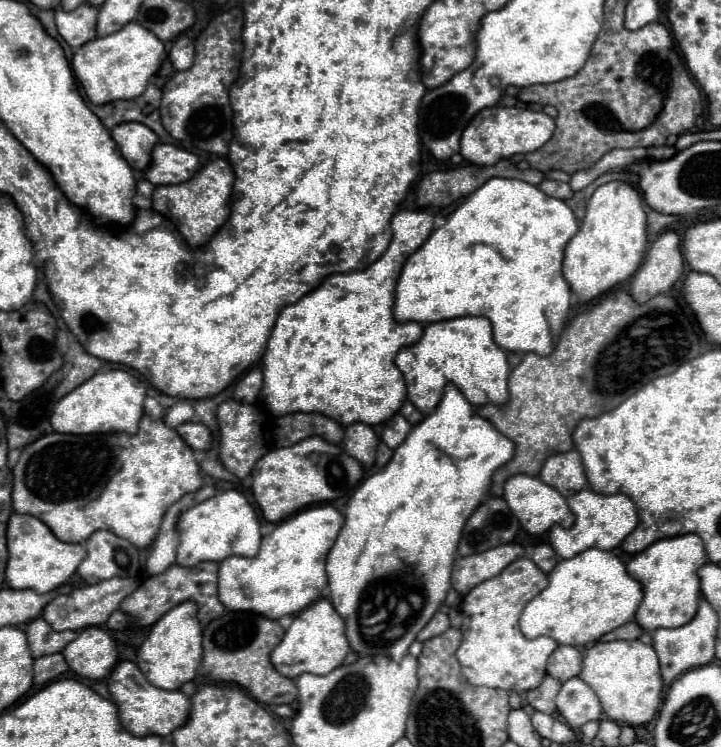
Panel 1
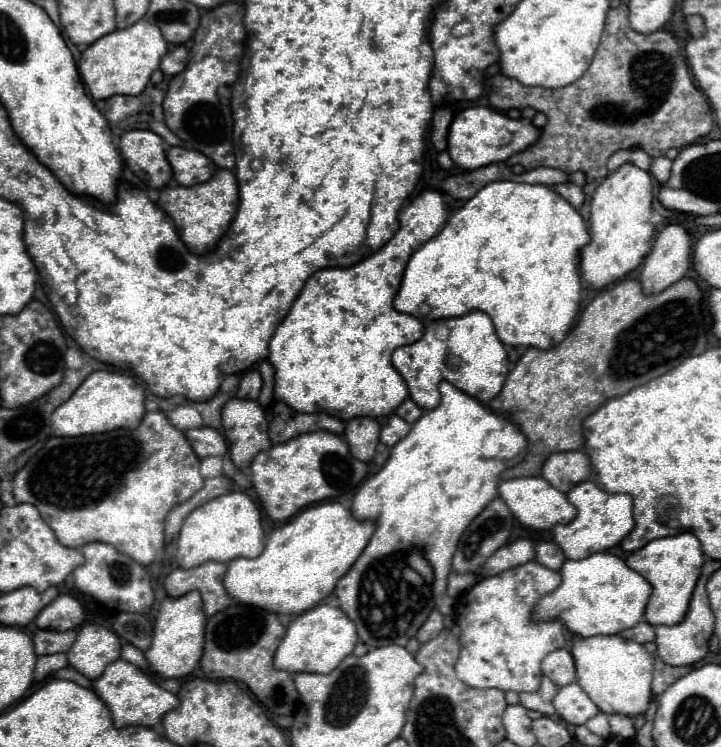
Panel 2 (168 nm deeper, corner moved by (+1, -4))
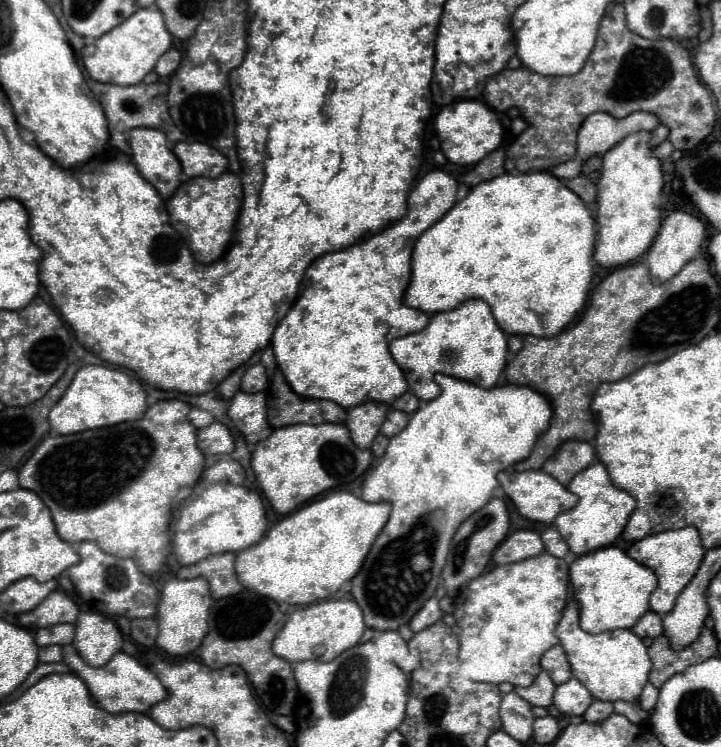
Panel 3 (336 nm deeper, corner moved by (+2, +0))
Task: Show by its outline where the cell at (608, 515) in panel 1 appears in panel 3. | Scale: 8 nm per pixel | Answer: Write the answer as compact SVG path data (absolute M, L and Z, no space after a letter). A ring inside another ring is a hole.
M594 462L592 466L588 466L580 474L576 474L572 478L572 482L568 484L568 490L572 494L576 494L580 500L574 508L562 512L554 520L554 526L564 536L564 540L568 542L568 546L574 554L586 554L586 552L598 550L602 546L610 546L622 534L630 514L636 508L636 500L626 490L616 488L612 484L612 480L606 472L606 466L602 462Z

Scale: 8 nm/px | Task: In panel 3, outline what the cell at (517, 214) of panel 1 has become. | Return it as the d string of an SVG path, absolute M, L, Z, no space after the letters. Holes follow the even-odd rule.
M548 170L542 172L524 172L524 174L502 174L496 176L488 182L482 182L478 186L474 186L468 196L460 202L456 202L434 226L430 226L418 240L412 252L412 282L406 290L404 302L410 308L418 308L424 310L428 314L436 314L436 312L444 312L444 310L452 310L456 306L460 306L466 298L480 298L484 302L490 304L492 314L498 322L498 326L508 332L508 334L522 334L522 336L556 336L566 328L566 324L570 324L575 316L583 311L588 293L591 289L592 276L594 276L594 266L592 266L592 254L594 254L594 244L596 244L596 226L594 226L594 218L590 214L590 210L586 208L586 204L582 202L582 198L578 194L574 194L564 180L556 178L554 174L550 174Z

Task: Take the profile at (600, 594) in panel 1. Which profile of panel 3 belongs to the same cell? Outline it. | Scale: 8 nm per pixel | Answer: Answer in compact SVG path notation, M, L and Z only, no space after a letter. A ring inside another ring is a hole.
M606 546L576 558L570 564L570 582L574 588L574 598L580 602L580 626L590 634L600 634L600 632L618 630L618 628L632 628L648 612L648 598L658 586L656 574L650 568L632 560L618 546Z

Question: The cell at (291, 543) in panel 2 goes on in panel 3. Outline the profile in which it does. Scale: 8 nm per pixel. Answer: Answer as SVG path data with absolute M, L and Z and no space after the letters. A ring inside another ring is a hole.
M334 490L284 516L278 524L274 524L266 532L266 536L256 546L242 550L236 556L236 574L240 578L240 584L256 594L276 600L278 604L286 602L294 606L304 606L330 598L334 592L340 590L344 582L352 580L360 572L374 540L378 538L380 530L386 526L388 516L390 516L388 502L372 504L372 502L364 502L362 498L354 496L348 490Z

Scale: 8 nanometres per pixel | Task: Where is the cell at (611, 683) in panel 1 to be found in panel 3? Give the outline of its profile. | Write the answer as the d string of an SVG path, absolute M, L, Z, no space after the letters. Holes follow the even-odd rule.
M574 598L568 600L562 620L556 628L556 636L568 656L568 662L572 666L576 680L580 680L598 700L608 700L608 702L638 700L644 684L648 682L648 674L652 668L644 642L632 630L588 634L578 626L580 622L578 614L580 614L580 604Z

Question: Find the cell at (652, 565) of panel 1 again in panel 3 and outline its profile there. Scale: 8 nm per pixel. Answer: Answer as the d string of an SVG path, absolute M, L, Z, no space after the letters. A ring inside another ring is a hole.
M686 526L682 530L668 530L668 532L652 534L634 542L628 548L628 556L652 568L654 574L658 576L658 588L650 596L650 608L658 614L666 614L668 610L672 610L680 590L694 578L696 570L700 568L700 562L704 558L704 546L700 544L698 530L694 526Z

